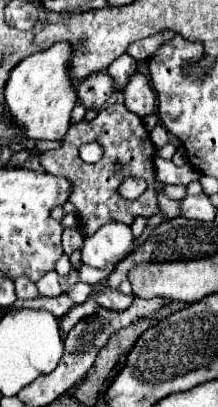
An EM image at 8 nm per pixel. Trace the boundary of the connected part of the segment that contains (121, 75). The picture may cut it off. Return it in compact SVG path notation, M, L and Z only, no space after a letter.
M120 55L110 67L108 67L108 75L112 77L112 87L114 87L114 93L122 91L130 77L136 73L136 61L130 57L130 55Z

